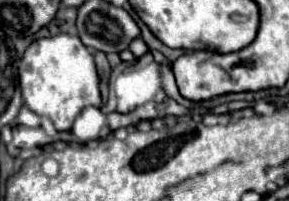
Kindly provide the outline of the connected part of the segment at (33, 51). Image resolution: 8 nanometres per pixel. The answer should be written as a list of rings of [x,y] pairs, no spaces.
[[[58,34],[54,38],[40,38],[32,42],[20,62],[18,82],[24,104],[38,116],[50,118],[54,128],[60,132],[70,130],[76,116],[84,108],[100,108],[102,105],[94,56],[88,52],[78,36]]]

